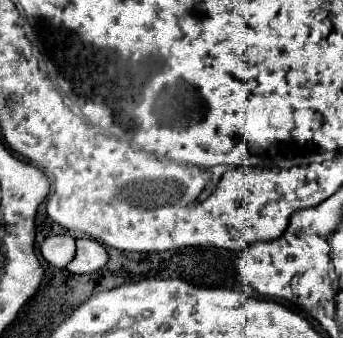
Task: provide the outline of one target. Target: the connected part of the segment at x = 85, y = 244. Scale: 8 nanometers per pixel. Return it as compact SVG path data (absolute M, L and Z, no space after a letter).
M77 239L77 253L67 265L71 273L93 273L107 263L107 251L93 239Z

